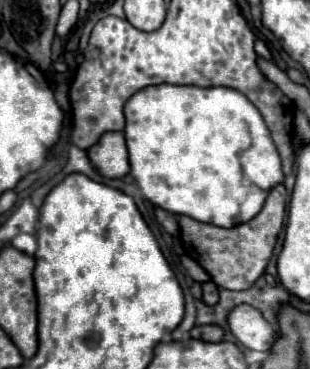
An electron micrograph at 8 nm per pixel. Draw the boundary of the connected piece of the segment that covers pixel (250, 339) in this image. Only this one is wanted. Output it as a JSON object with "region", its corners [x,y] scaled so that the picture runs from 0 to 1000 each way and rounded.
{"region":[[[777,824],[758,829],[739,856],[732,878],[745,905],[803,949],[868,949],[874,943],[874,916],[887,916],[881,889],[868,873],[842,856],[835,840]]]}

